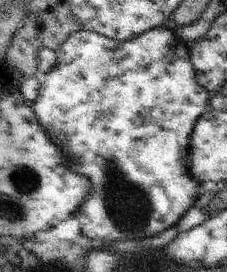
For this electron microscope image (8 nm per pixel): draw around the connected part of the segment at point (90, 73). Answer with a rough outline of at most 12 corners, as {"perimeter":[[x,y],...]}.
{"perimeter":[[165,25],[80,29],[32,106],[87,238],[193,205],[210,93]]}

